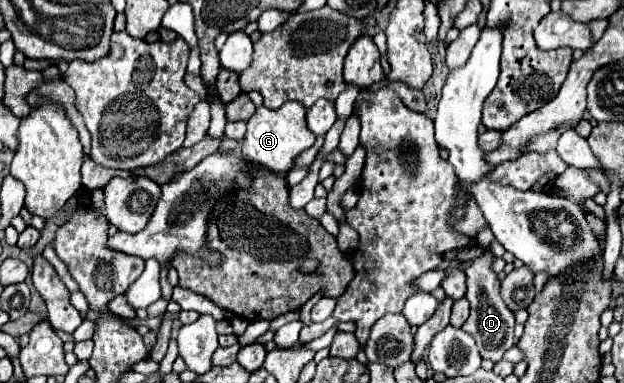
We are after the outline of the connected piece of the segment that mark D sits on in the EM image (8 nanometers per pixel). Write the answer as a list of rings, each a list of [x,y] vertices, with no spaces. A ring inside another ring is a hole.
[[[483,227],[479,231],[479,235],[475,237],[477,245],[485,247],[487,253],[481,255],[479,259],[475,259],[471,263],[471,267],[465,271],[467,275],[467,301],[471,303],[471,315],[465,321],[465,325],[461,327],[463,331],[467,331],[469,335],[473,335],[479,353],[483,359],[491,359],[493,363],[503,359],[503,353],[507,349],[511,349],[515,345],[515,335],[513,335],[513,327],[515,327],[515,317],[509,311],[509,307],[505,305],[505,301],[501,299],[499,293],[499,279],[497,275],[491,271],[491,261],[493,261],[493,253],[489,249],[489,243],[495,239],[495,235],[489,231],[489,227]]]

